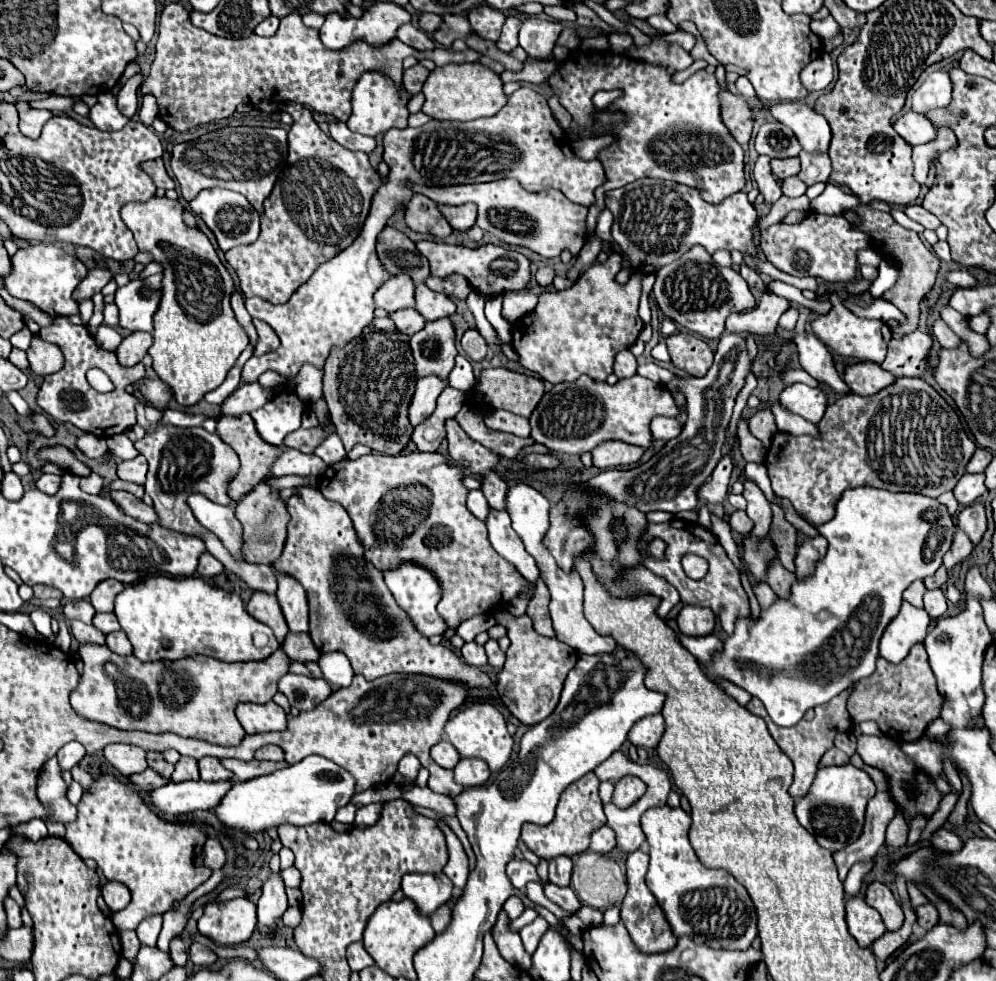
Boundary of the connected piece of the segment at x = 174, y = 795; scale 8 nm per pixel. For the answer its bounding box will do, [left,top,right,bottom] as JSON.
[149,781,233,817]

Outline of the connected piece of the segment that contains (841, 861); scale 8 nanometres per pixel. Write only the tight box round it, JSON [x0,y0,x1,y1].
[833,793,895,881]

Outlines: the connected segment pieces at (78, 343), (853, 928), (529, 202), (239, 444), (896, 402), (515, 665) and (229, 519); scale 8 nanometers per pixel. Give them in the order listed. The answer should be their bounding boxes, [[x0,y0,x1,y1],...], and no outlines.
[[37,317,145,437],[847,895,887,947],[413,179,587,257],[217,415,285,501],[765,379,977,527],[495,611,577,725],[187,495,243,561]]

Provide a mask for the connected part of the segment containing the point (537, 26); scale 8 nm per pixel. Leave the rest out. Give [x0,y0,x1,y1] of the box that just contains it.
[519,17,563,59]

